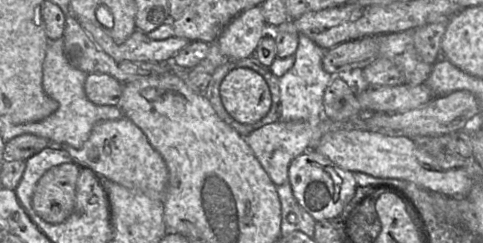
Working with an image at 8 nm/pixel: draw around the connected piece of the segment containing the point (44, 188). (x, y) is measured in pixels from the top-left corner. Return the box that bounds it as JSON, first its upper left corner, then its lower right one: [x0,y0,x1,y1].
[32,163,80,224]

